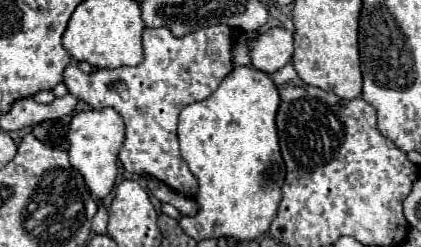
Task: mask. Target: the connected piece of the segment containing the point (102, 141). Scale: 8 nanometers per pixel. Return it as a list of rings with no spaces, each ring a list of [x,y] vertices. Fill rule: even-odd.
[[[113,108],[79,112],[71,120],[71,126],[69,126],[69,144],[71,144],[69,146],[69,162],[75,170],[81,172],[91,194],[99,200],[105,198],[115,186],[117,156],[119,156],[123,140],[125,140],[125,126],[123,126],[121,116]]]

